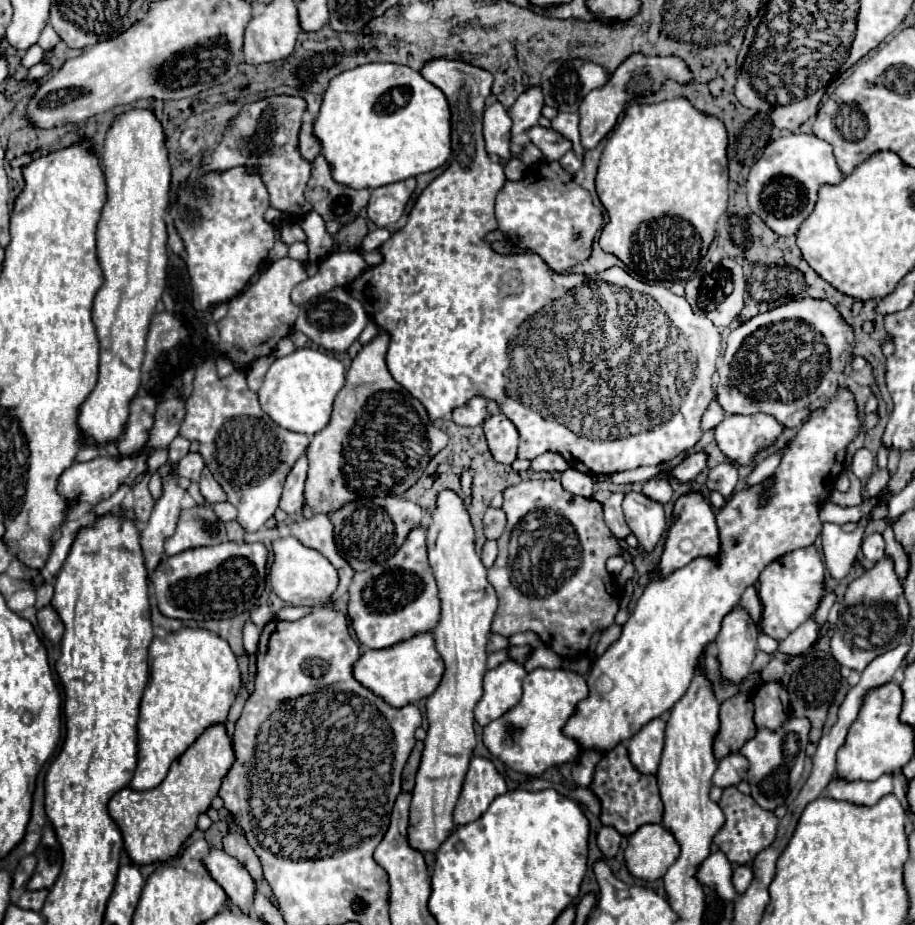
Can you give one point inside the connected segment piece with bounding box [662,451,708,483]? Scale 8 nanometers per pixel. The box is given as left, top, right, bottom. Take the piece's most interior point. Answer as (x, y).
(695, 462)

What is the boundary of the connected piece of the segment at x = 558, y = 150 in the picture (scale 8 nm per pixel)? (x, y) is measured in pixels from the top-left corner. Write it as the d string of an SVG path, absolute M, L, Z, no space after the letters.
M540 125L532 127L528 131L528 137L542 151L546 161L558 161L566 151L572 149L572 143L566 141L560 133L556 133L554 129L544 129Z

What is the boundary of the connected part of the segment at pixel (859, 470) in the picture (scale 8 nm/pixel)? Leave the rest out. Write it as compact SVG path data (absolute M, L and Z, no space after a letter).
M858 449L852 459L852 471L860 481L868 481L874 471L874 455L868 449Z

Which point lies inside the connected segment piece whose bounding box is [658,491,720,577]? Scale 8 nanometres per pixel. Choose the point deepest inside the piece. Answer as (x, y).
(694, 533)

